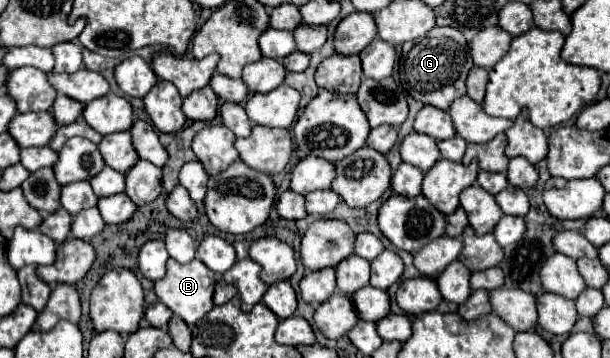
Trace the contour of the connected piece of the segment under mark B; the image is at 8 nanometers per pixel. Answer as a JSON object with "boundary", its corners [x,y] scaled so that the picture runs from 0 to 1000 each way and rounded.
{"boundary":[[[279,721],[272,737],[272,771],[252,788],[252,816],[266,849],[272,849],[289,883],[295,883],[308,911],[315,911],[351,860],[348,849],[351,793],[354,793],[351,760],[344,760],[344,749],[338,749],[328,726],[292,737]]]}

